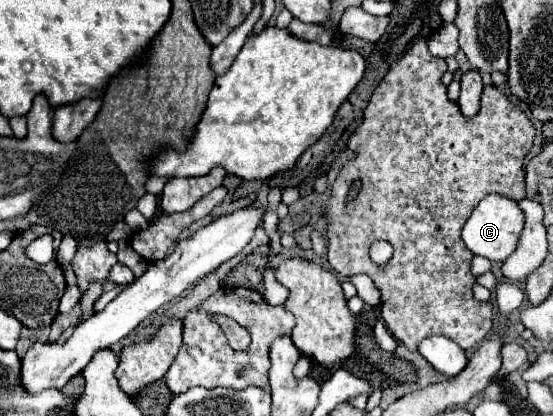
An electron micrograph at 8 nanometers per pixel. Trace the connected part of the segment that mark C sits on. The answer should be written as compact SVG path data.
M489 194L479 202L471 218L467 220L463 228L463 242L473 254L489 258L491 262L503 262L515 252L519 236L523 232L523 222L525 222L525 214L517 202L507 200L505 196L499 194Z

